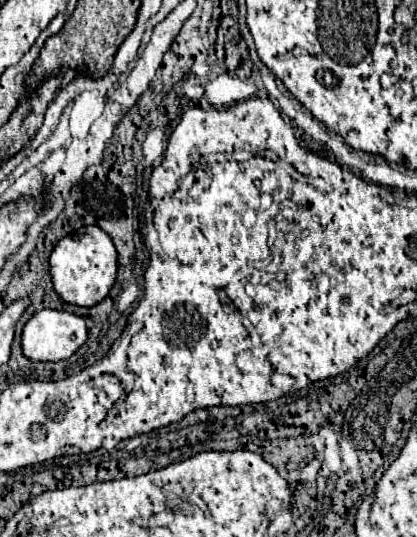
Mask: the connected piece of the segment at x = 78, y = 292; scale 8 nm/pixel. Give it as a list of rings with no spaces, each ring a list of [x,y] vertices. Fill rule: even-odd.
[[[96,225],[80,227],[78,231],[60,239],[50,255],[50,275],[56,293],[72,305],[94,307],[98,305],[116,281],[118,271],[118,251],[112,237]]]

